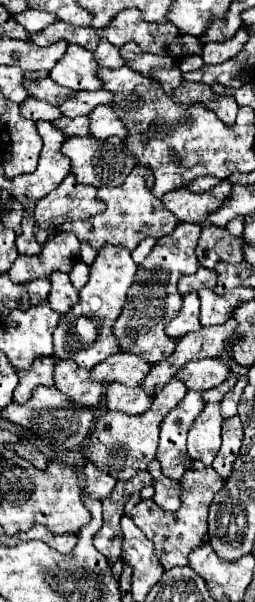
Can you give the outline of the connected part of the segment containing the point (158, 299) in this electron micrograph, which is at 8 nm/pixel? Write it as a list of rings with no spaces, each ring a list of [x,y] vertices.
[[[179,222],[173,230],[173,234],[163,236],[157,240],[151,254],[139,264],[135,282],[139,286],[133,286],[127,292],[127,302],[123,306],[123,312],[115,320],[113,334],[119,338],[121,352],[129,352],[135,356],[145,358],[151,366],[171,356],[175,350],[175,342],[165,334],[165,324],[175,318],[181,310],[181,294],[177,292],[177,280],[185,274],[193,274],[199,268],[195,248],[201,236],[201,224],[197,222]]]

